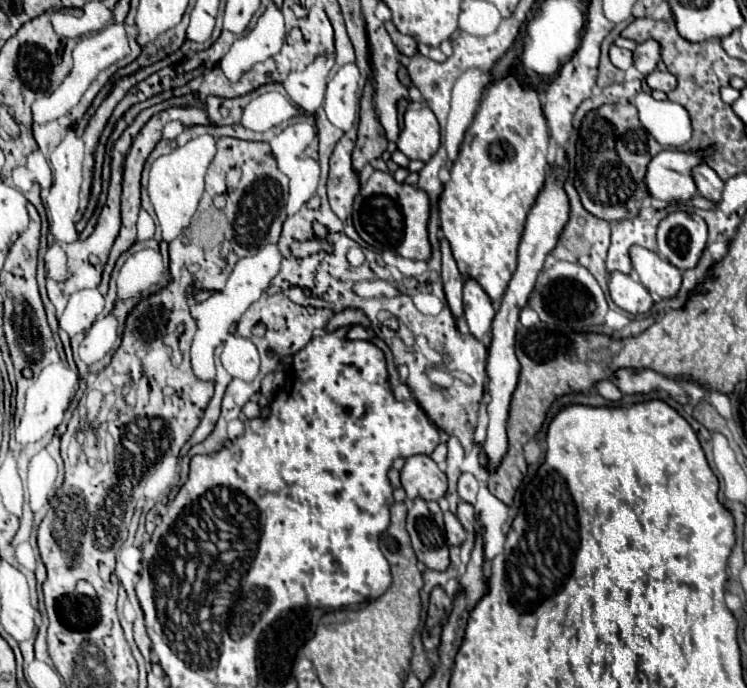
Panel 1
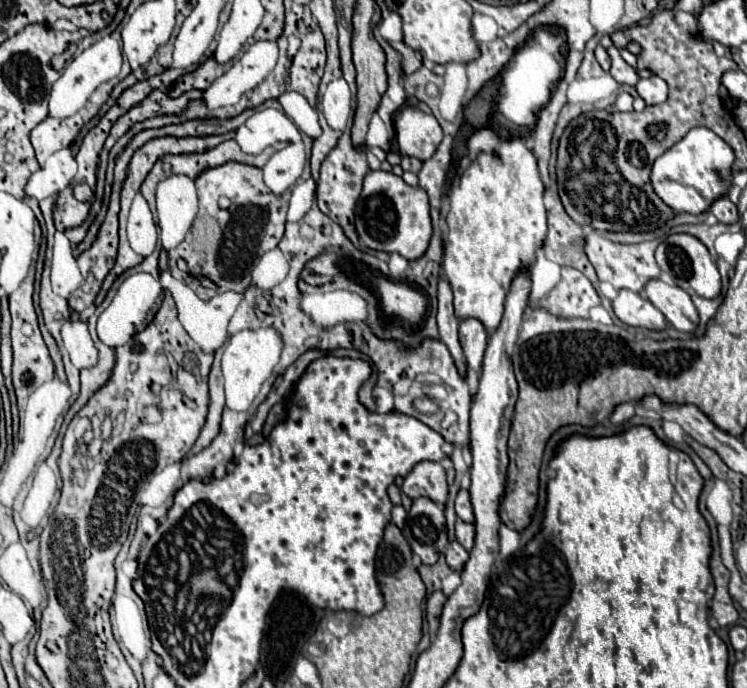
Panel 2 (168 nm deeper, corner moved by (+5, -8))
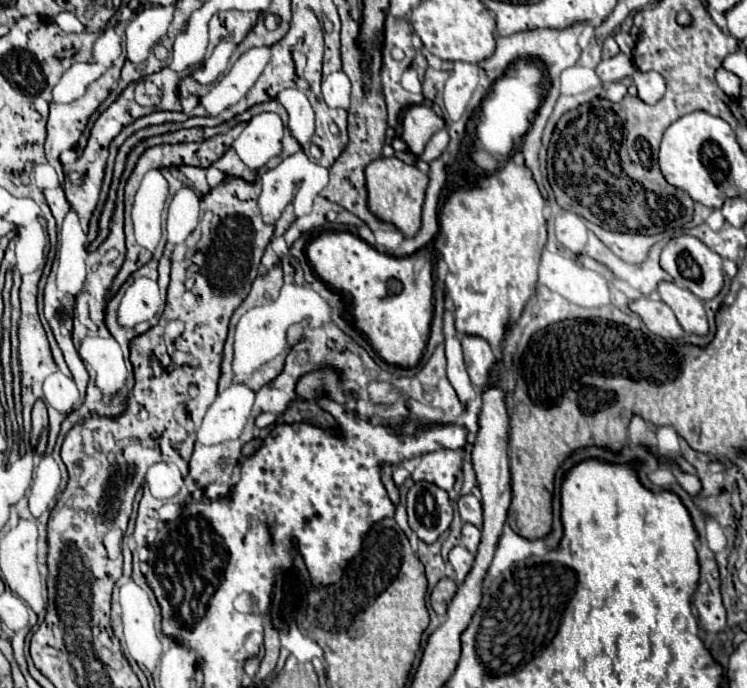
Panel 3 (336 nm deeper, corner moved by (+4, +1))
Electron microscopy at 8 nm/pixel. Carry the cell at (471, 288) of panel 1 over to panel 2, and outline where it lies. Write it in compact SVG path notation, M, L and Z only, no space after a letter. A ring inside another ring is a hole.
M474 318L460 322L460 344L464 348L468 368L480 374L484 350L488 344L488 334L484 334L484 326L480 326L480 322L476 322Z

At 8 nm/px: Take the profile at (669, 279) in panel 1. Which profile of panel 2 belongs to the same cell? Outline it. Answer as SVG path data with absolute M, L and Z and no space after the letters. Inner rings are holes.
M652 280L644 288L648 300L668 318L668 322L680 330L680 332L694 332L700 318L698 312L692 304L692 298L686 290L662 282L662 280Z

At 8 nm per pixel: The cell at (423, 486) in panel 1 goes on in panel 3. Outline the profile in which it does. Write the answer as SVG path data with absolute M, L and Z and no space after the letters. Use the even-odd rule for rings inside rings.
M439 449L421 455L415 471L411 473L411 479L429 481L445 491L451 491L459 471L461 471L461 455L449 449Z

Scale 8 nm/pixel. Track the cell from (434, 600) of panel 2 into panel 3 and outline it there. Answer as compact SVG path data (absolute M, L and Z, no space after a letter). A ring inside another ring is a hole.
M447 577L441 579L441 581L435 585L435 589L431 591L431 607L433 607L433 611L435 611L439 617L445 615L447 605L449 605L449 601L453 599L455 591L457 591L457 585L455 585L451 579L447 579Z

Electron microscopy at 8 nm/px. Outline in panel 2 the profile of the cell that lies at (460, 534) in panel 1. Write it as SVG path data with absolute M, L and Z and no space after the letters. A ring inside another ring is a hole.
M450 542L448 550L446 550L446 562L448 562L448 566L454 572L462 572L466 560L468 560L468 552L458 542Z

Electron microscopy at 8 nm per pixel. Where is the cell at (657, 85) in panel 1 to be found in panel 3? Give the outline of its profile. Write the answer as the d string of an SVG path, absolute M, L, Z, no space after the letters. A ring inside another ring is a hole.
M635 71L633 81L637 85L639 99L643 99L649 105L657 103L663 97L663 93L665 93L665 79L657 71L649 71L649 73Z

